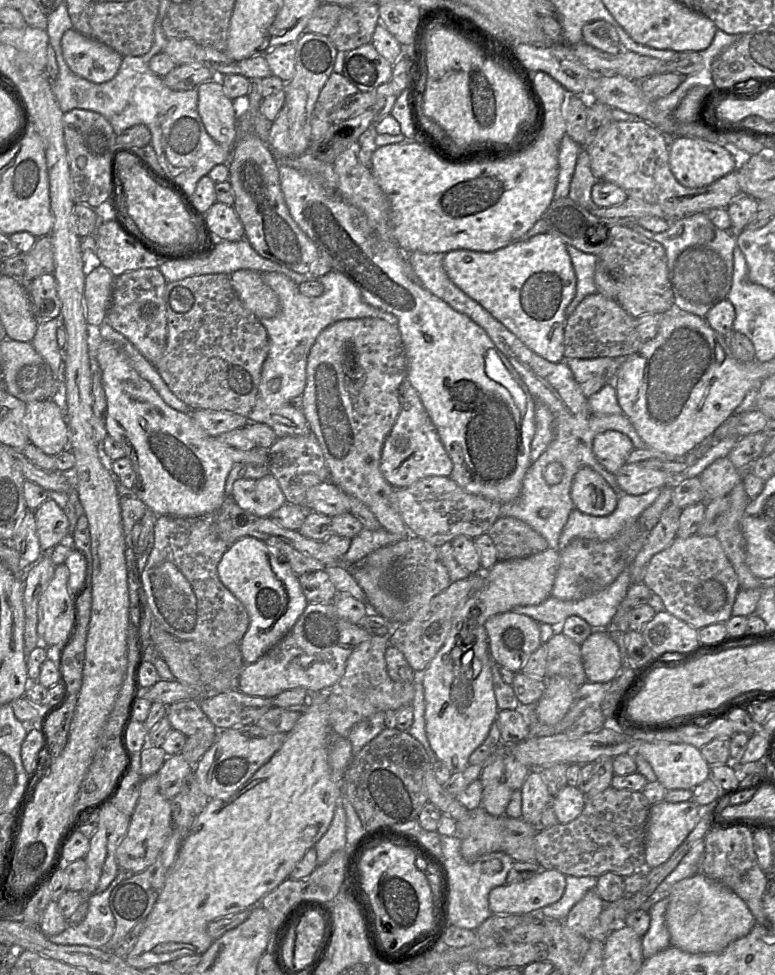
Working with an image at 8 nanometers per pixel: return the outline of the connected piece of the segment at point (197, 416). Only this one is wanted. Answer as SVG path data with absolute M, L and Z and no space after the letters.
M193 410L191 417L205 433L213 437L243 428L248 423L247 417L230 411Z

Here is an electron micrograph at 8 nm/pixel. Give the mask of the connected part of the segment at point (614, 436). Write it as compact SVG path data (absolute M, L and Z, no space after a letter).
M614 430L597 434L592 444L592 451L596 460L612 474L615 474L626 464L627 457L633 449L631 439Z

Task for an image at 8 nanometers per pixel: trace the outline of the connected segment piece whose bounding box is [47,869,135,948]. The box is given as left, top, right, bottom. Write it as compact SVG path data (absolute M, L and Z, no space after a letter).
M120 869L104 891L85 897L88 903L88 911L81 923L69 924L63 932L47 936L48 939L59 945L105 947L115 930L115 919L109 906L110 894L121 881L133 874L135 873L128 873Z

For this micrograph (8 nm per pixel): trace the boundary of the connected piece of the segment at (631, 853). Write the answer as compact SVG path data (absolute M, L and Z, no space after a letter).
M607 788L597 797L586 800L582 813L572 822L554 825L535 835L536 862L541 869L557 870L563 875L575 877L600 877L613 872L627 877L638 870L645 870L645 836L650 803L639 791Z

